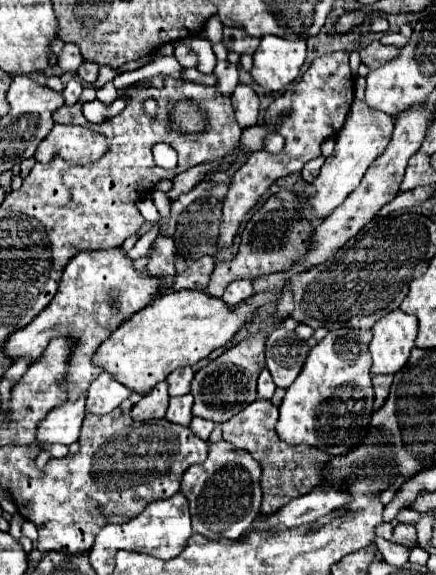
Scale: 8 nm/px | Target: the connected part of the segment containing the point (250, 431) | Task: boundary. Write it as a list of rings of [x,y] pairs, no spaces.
[[[254,400],[254,404],[248,404],[246,410],[238,412],[238,416],[234,416],[232,420],[222,424],[222,432],[224,432],[224,440],[228,440],[230,444],[234,444],[236,448],[248,450],[262,466],[262,508],[260,512],[274,512],[278,508],[282,508],[290,498],[298,498],[306,492],[310,492],[314,486],[318,486],[320,478],[320,466],[326,464],[328,456],[322,450],[316,448],[308,448],[306,444],[300,446],[286,446],[274,426],[278,422],[278,408],[270,402],[270,400]]]

